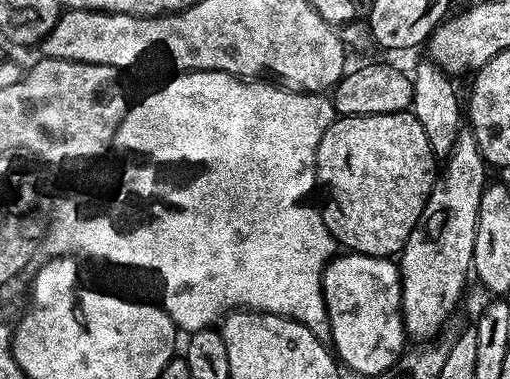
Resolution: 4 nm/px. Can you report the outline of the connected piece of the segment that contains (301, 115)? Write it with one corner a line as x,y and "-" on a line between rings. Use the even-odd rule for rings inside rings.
219,71
178,73
170,78
166,85
143,94
141,101
134,100
125,112
123,123
119,123
115,145
118,150
125,149
121,170
110,181
103,182
98,189
85,189
82,193
73,193
62,205
60,202
56,206
53,223
49,226
47,234
48,256
59,257
63,251
76,251
78,254
86,253
89,257
98,257
105,265
142,273
146,283
153,288
154,295
158,297
154,298
160,302
178,330
186,334
212,326
236,310
247,309
254,313
274,313
280,317
290,317
292,321
303,323
303,327
310,329
320,341
332,342
321,276
325,274
325,266
334,256
335,242
325,225
324,212
318,206
317,209
313,206
313,188
318,188
319,185
319,143
335,120
332,100
325,93
293,93
265,79
242,79

